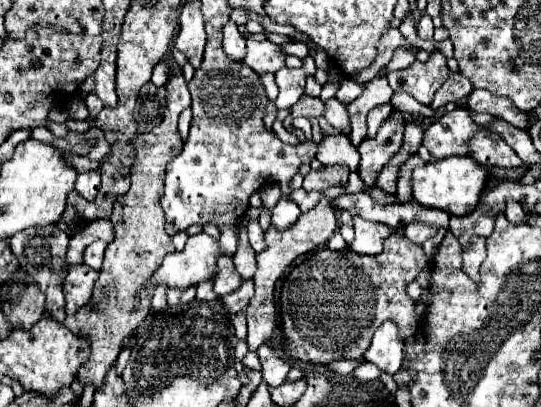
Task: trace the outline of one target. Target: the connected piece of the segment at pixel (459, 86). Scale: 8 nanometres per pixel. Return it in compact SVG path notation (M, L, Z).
M451 73L449 79L437 89L435 99L433 99L433 103L431 103L429 107L431 107L433 111L437 111L439 107L443 107L443 105L449 103L449 101L469 97L471 91L473 91L473 85L469 83L469 79L465 79L465 75L461 75L461 73Z

